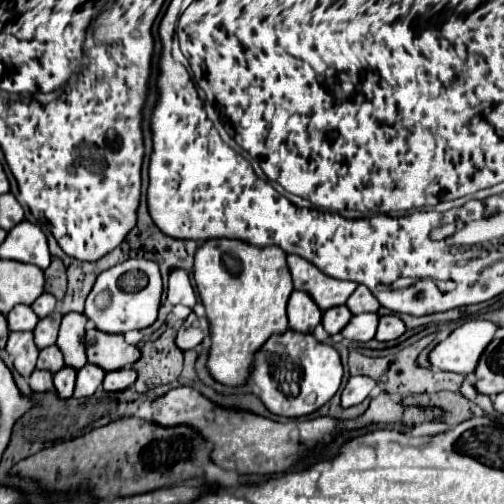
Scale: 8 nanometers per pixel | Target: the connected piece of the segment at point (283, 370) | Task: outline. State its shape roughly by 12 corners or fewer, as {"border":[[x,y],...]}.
{"border":[[272,335],[252,383],[280,417],[318,411],[342,381],[314,335]]}

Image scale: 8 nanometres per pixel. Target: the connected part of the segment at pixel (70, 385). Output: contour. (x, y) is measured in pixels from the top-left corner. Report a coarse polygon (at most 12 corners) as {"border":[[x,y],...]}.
{"border":[[64,367],[54,375],[54,389],[60,399],[70,399],[76,371]]}

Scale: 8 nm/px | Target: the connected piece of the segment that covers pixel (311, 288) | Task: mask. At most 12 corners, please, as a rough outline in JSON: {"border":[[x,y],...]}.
{"border":[[298,255],[288,261],[294,289],[320,307],[344,305],[354,281],[332,279]]}

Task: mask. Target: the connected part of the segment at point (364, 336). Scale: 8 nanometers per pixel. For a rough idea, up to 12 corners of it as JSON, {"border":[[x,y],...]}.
{"border":[[362,313],[342,329],[348,341],[370,341],[376,335],[378,315]]}

